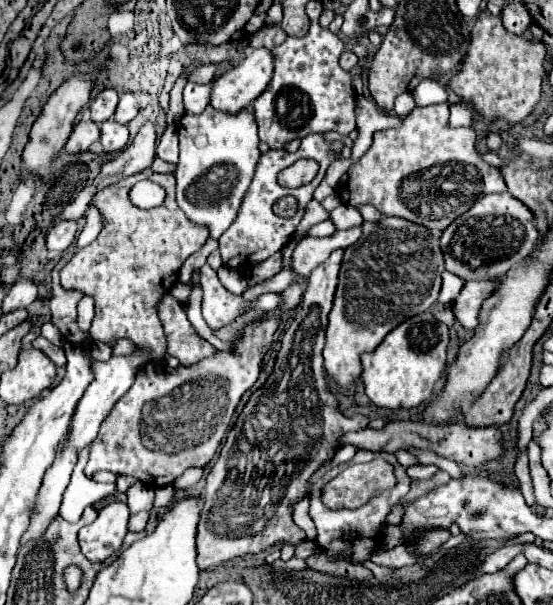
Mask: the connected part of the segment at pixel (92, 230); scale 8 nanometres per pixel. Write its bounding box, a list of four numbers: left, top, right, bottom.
[76,206,102,249]

